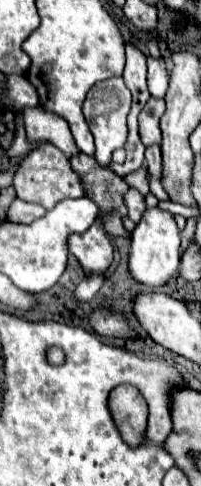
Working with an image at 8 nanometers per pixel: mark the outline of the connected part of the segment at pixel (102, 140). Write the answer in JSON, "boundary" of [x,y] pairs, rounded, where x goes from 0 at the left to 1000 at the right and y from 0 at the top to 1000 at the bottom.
{"boundary":[[[562,158],[562,163],[522,163],[502,171],[483,171],[473,179],[453,179],[453,187],[433,191],[433,204],[413,212],[413,233],[433,245],[433,257],[473,282],[473,327],[493,331],[502,344],[522,344],[552,331],[552,315],[592,302],[612,302],[632,294],[632,233],[652,220],[652,191],[622,179],[602,158]]]}

